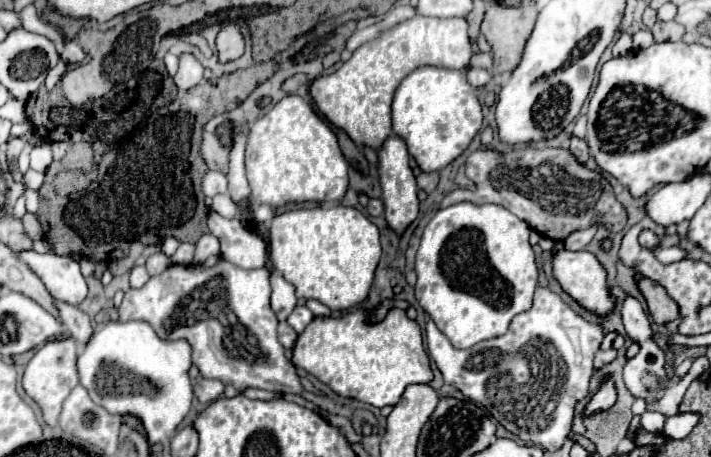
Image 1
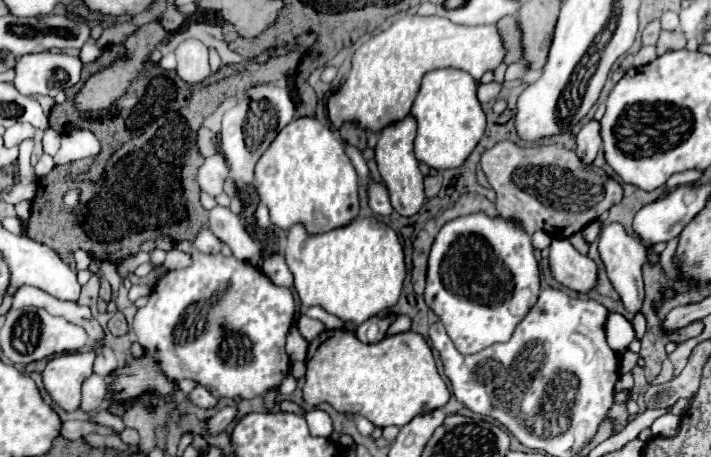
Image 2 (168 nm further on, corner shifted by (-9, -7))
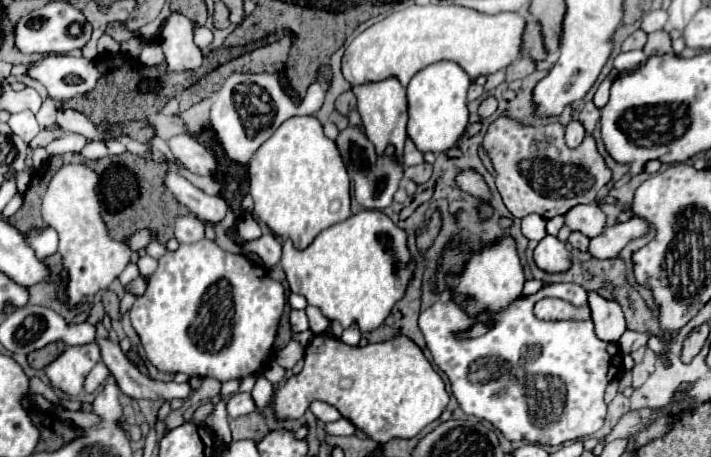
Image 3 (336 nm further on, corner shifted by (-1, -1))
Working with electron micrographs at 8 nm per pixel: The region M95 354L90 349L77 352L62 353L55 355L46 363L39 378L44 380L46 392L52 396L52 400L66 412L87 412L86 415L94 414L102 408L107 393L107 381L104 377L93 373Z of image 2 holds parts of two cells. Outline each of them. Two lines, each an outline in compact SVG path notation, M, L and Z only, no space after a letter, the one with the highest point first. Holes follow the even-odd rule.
M90 349L77 352L62 353L55 355L46 363L43 372L39 374L39 378L44 380L44 388L46 392L52 396L52 400L66 412L78 412L81 401L82 383L93 373L93 362L95 354Z
M92 373L81 386L81 401L78 412L94 414L102 408L107 393L107 381L104 377Z

